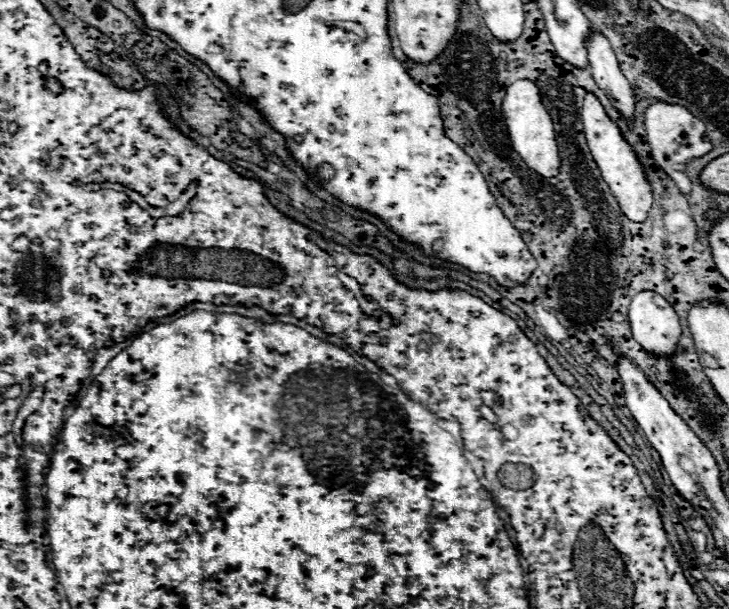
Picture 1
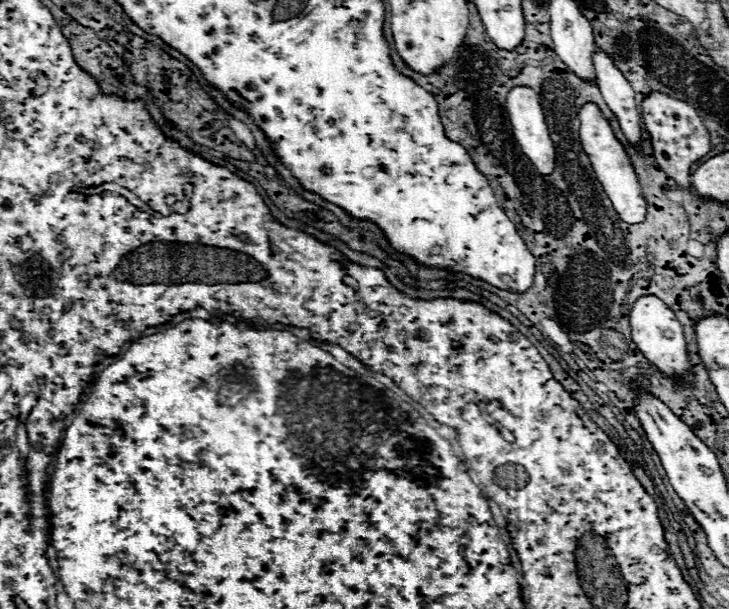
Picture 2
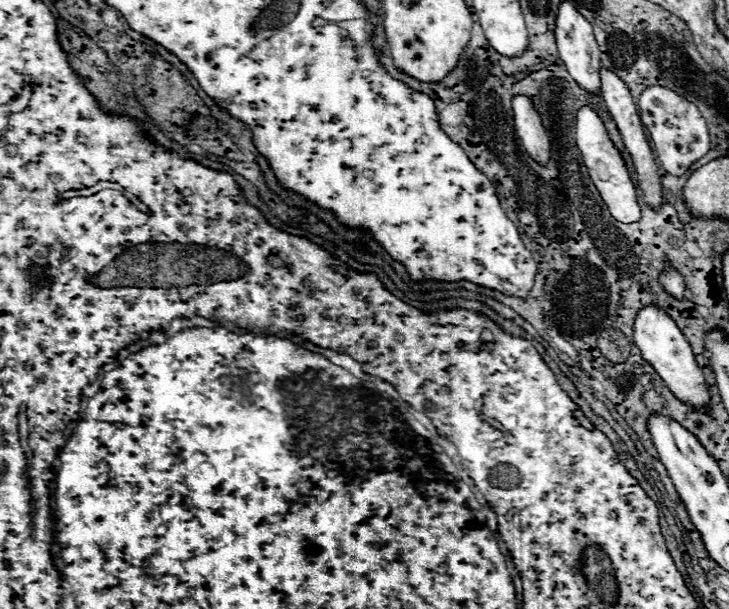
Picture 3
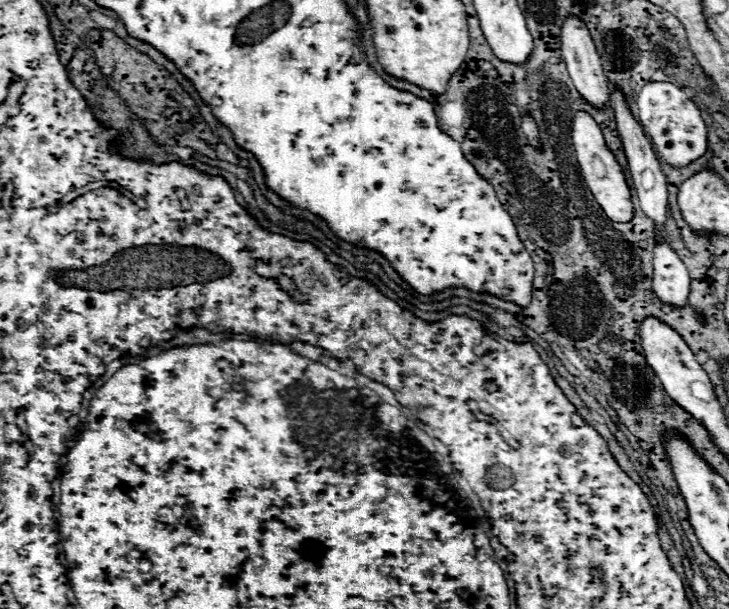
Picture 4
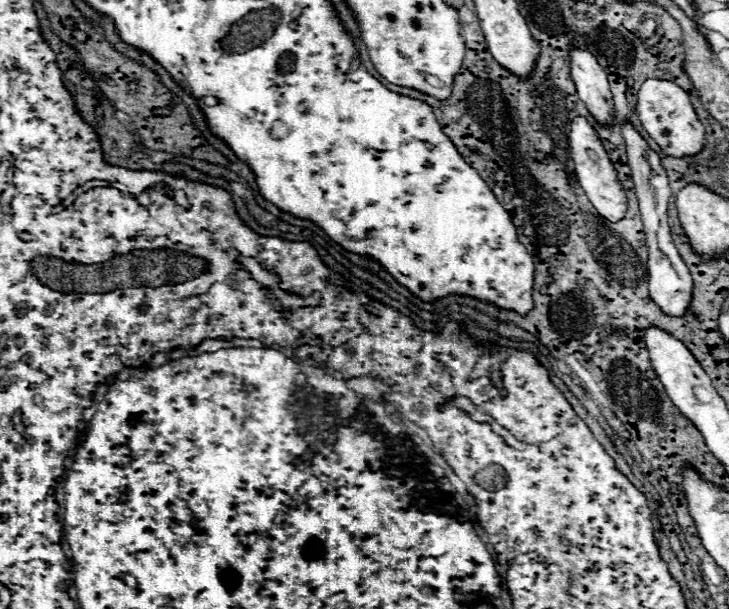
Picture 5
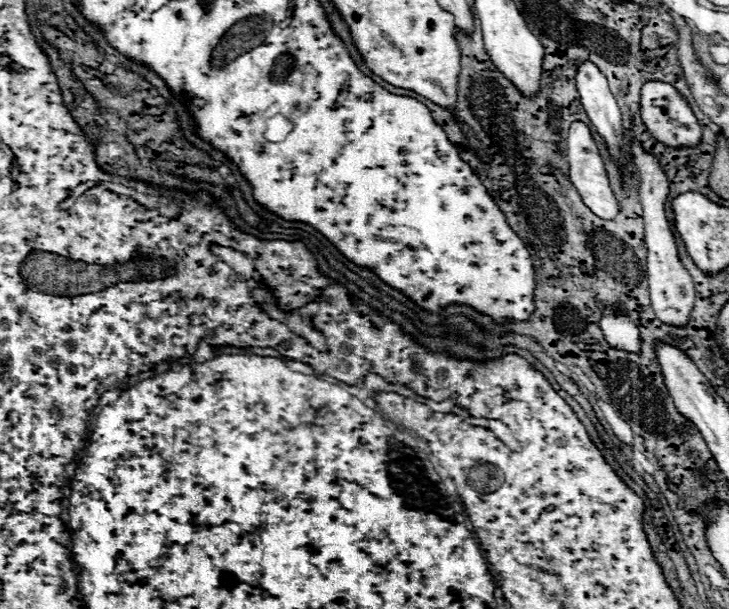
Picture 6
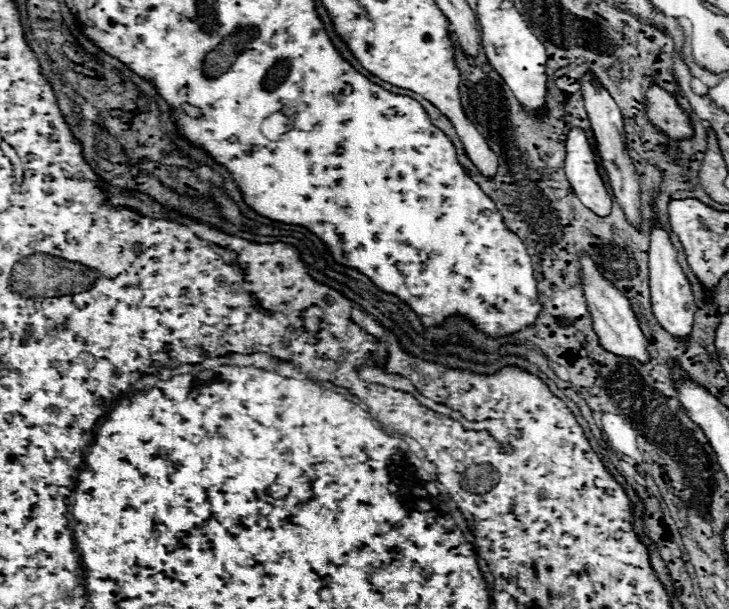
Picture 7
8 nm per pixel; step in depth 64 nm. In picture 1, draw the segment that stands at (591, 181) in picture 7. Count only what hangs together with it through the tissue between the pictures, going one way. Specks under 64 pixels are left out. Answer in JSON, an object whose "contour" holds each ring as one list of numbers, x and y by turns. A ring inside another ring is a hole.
{"contour":[[588,94,584,98,584,108,580,110,580,116,582,116,584,136,586,136,586,144,590,148,590,154,594,158,594,162,598,164,602,180,606,180,610,192,614,192,624,216,632,222,646,220,648,210,652,206,652,192,650,192,650,184,646,182,644,170,642,170,640,162,636,160,632,146,622,138,618,126,608,118,602,104,592,94]]}

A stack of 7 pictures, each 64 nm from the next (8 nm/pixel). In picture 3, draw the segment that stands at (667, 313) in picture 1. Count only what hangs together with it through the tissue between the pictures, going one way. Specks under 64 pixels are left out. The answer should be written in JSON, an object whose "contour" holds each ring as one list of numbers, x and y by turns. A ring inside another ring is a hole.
{"contour":[[650,306,638,312,634,322,634,342,640,348,644,360,658,372,658,376,662,376,664,384,670,388,670,392,674,392,674,396,678,396,678,400,698,410,704,410,710,406,710,392,708,392,708,384,702,374,702,368,698,366,684,334,664,310]]}

